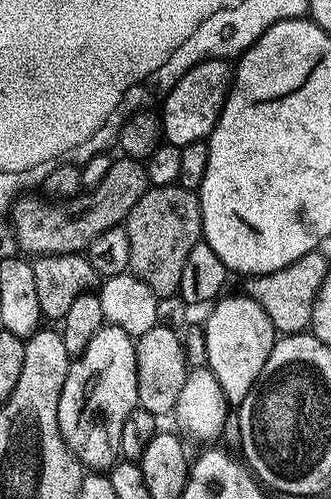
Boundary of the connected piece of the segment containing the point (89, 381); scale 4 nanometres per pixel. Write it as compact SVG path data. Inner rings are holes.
M108 325L91 337L91 345L70 362L67 381L59 397L59 429L69 450L82 468L101 473L118 462L119 437L127 417L139 406L134 336Z

